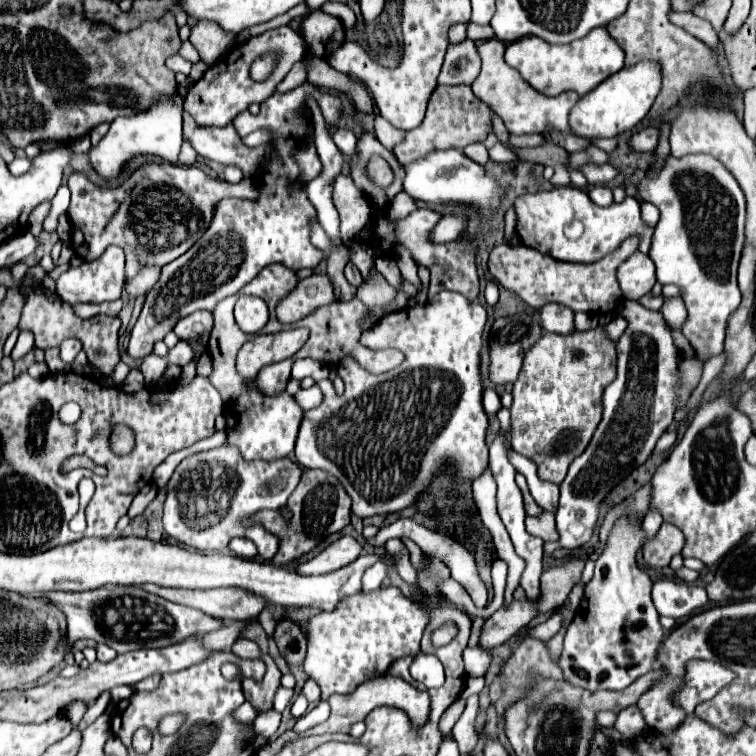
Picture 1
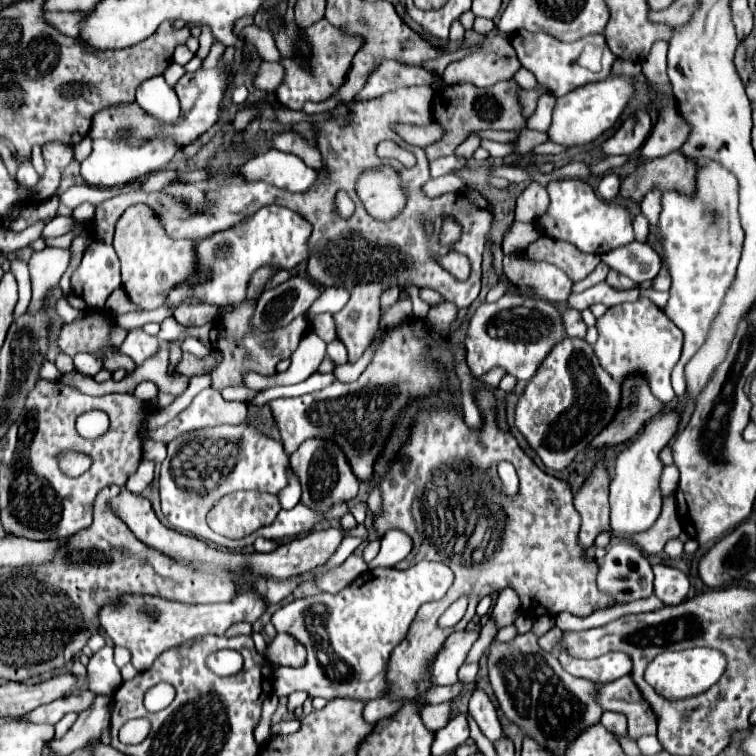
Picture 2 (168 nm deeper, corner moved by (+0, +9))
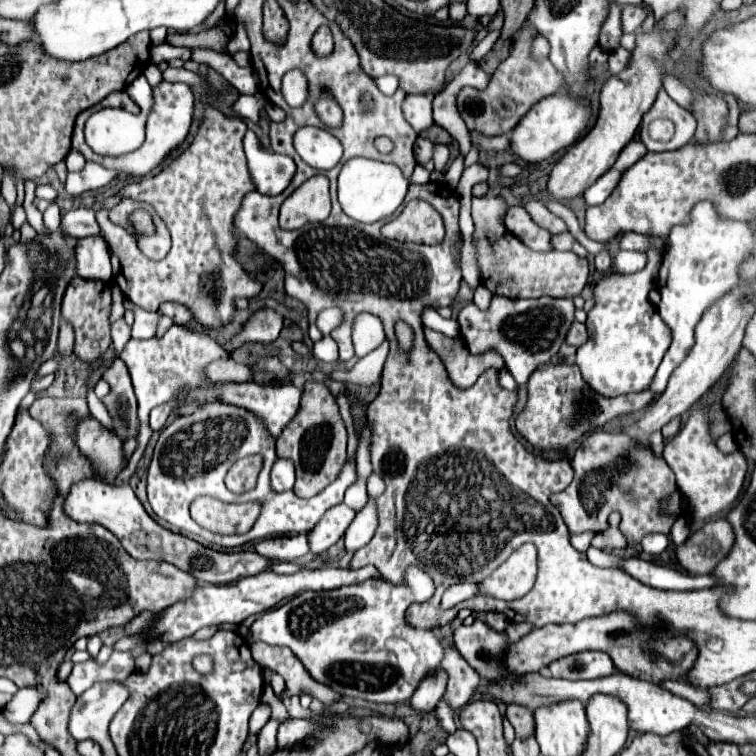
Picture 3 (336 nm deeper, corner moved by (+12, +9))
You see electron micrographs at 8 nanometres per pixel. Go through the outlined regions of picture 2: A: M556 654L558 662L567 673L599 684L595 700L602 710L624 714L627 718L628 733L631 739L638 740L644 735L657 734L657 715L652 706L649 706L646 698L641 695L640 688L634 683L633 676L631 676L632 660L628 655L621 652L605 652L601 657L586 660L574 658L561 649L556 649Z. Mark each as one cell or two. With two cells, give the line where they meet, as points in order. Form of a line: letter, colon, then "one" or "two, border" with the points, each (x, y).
A: two, border (630, 674), (628, 673), (620, 678), (599, 684)

